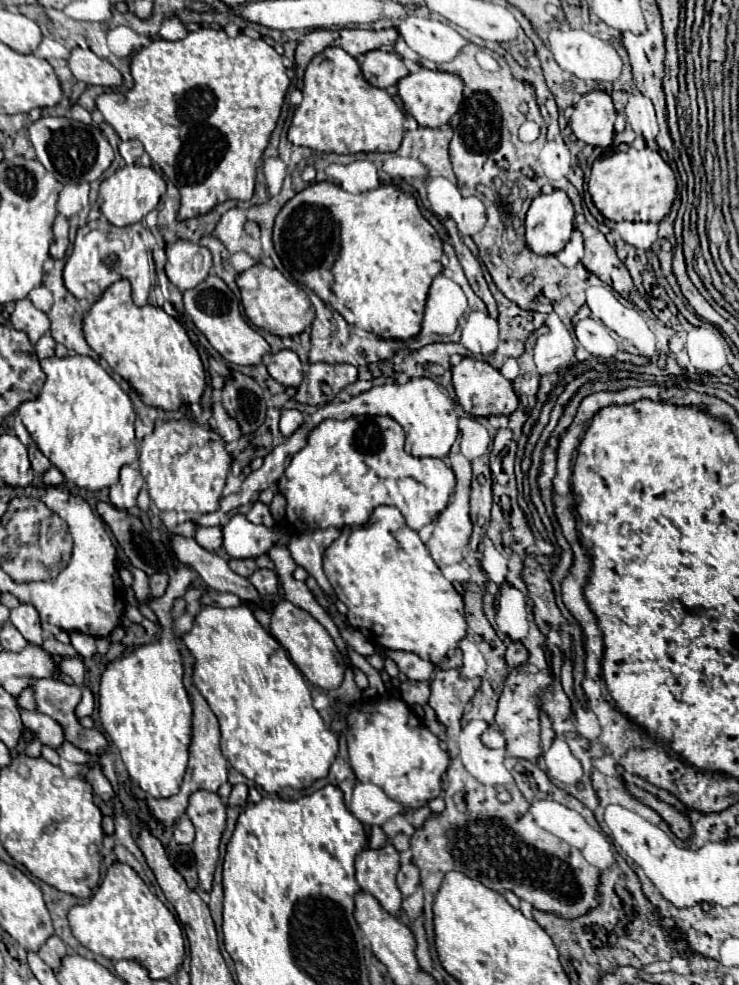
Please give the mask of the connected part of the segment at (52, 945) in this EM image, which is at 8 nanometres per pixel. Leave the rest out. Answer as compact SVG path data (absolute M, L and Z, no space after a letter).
M52 937L44 947L42 947L42 951L38 951L38 955L40 955L40 959L44 961L44 963L48 963L52 969L60 969L60 961L62 961L62 957L68 953L68 947L64 945L64 941L60 941L60 937Z

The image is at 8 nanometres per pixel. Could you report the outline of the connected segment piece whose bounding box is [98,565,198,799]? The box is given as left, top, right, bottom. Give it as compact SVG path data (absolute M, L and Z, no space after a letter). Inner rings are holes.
M178 567L178 571L170 577L166 593L148 603L162 623L162 639L158 643L136 647L128 655L110 661L100 683L98 703L104 731L112 737L114 747L120 751L130 777L144 793L156 799L176 795L188 767L188 749L192 743L192 705L182 683L184 667L178 643L172 637L172 605L174 599L184 597L188 585L196 577L198 575L192 567Z

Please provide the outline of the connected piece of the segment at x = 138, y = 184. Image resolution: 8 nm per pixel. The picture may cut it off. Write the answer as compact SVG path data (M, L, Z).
M126 165L100 183L98 205L100 205L102 215L112 225L124 227L124 225L142 221L158 205L158 201L164 193L166 193L166 183L156 169L144 167L144 165Z

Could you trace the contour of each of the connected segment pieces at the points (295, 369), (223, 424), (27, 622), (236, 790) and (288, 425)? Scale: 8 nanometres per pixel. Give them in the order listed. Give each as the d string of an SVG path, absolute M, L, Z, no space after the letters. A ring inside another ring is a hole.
M284 349L284 351L272 353L266 359L266 367L268 367L268 373L284 387L298 387L302 383L304 369L294 351Z
M220 401L212 403L212 411L216 413L216 427L218 427L218 435L224 441L236 441L242 437L242 433L238 431L238 423L234 423L234 419L230 419L230 415L226 415L224 407L220 405Z
M20 605L12 609L10 613L10 623L30 641L30 643L42 643L42 627L40 627L40 617L38 611L32 605Z
M234 785L232 793L228 797L228 805L242 807L242 805L246 805L246 799L248 799L248 787L246 785Z
M296 409L282 411L282 417L280 417L280 433L284 437L290 437L302 425L302 421L304 421L304 417L302 417L300 411L296 411Z

